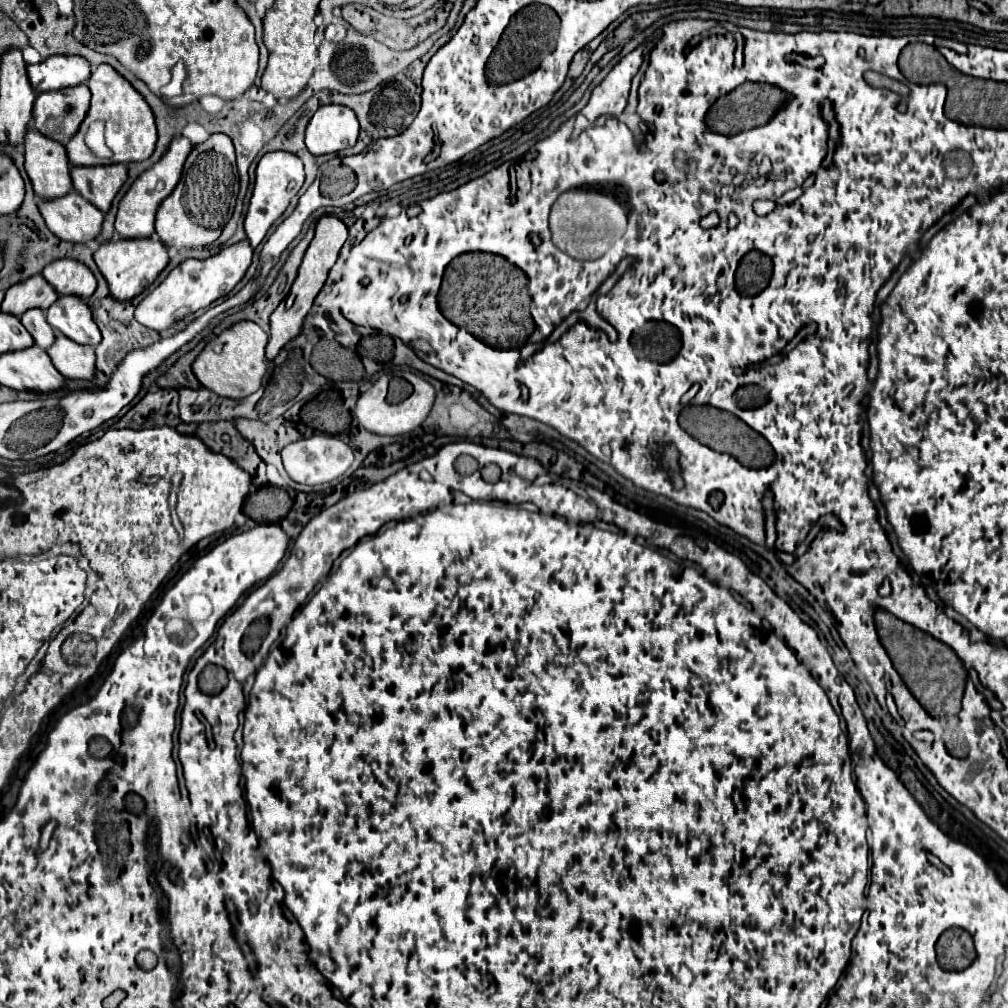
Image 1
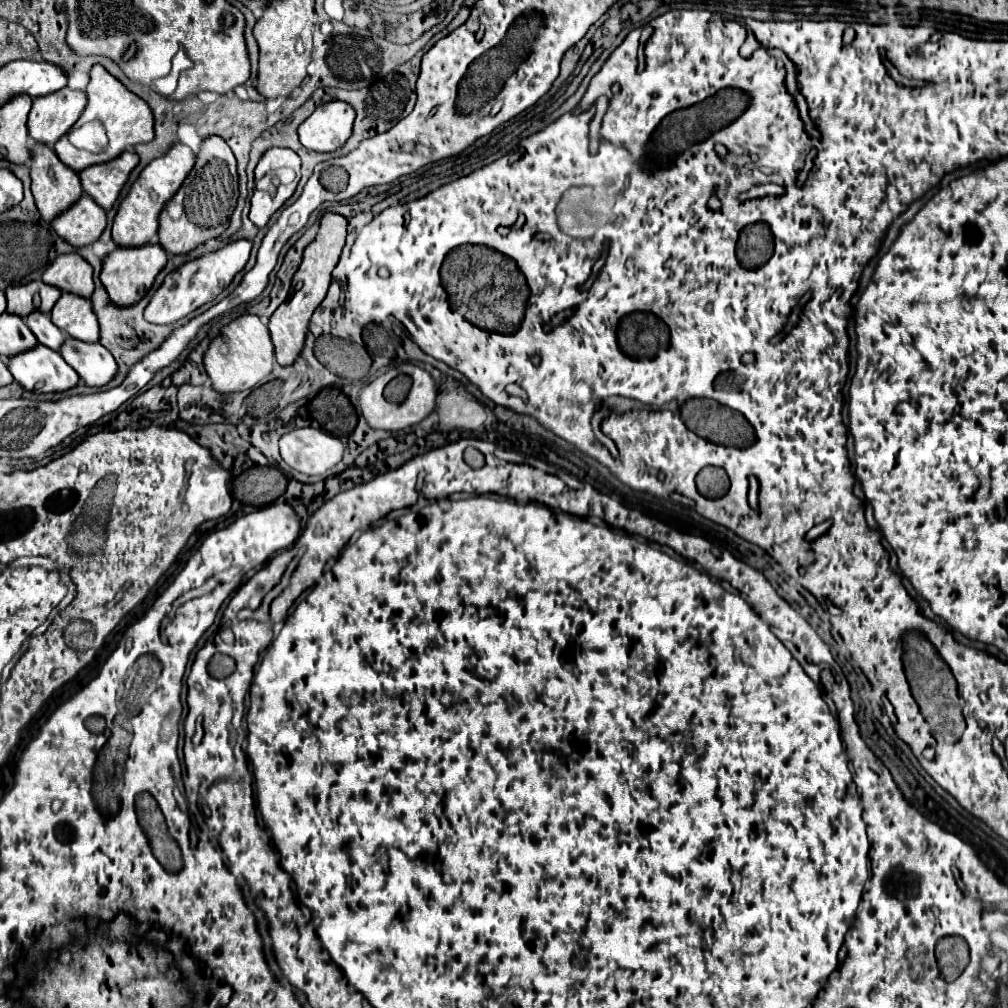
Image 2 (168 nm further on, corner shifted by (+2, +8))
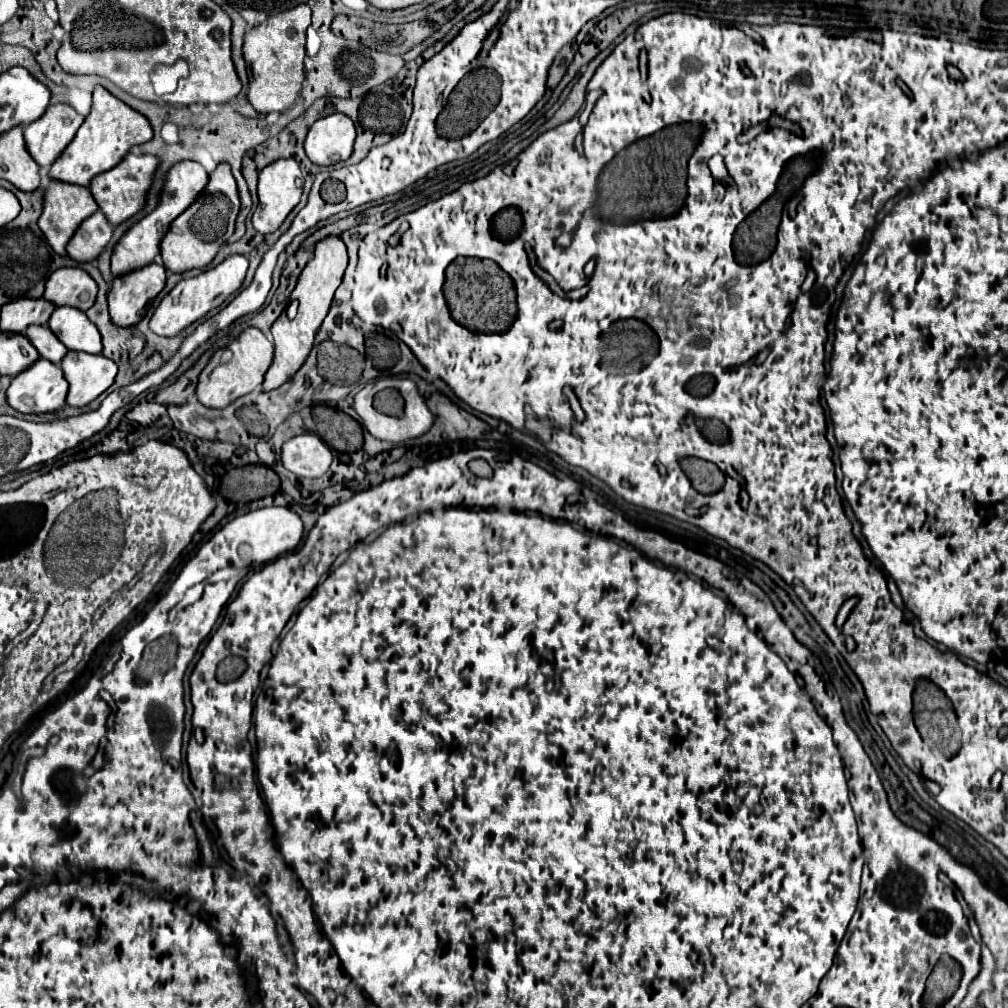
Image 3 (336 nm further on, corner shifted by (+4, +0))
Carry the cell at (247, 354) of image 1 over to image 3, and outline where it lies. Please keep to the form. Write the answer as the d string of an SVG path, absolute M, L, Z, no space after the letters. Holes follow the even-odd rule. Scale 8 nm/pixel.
M248 327L240 333L238 339L234 339L228 347L218 349L204 371L200 373L200 381L196 387L196 395L202 405L212 409L224 409L230 403L234 403L238 397L248 395L256 387L262 385L266 371L272 365L272 343L266 339L266 335L260 329Z

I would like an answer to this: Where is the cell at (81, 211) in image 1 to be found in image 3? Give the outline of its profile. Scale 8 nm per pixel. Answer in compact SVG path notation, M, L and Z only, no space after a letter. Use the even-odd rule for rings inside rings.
M96 211L90 215L90 219L84 219L80 223L80 227L66 245L66 253L78 263L92 261L108 245L110 237L112 237L112 225L106 221L102 211Z

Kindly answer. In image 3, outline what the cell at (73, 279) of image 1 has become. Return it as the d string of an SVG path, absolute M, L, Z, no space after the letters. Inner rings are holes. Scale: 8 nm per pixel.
M62 267L48 277L44 299L52 301L54 305L68 305L88 311L96 301L96 293L98 285L84 269Z

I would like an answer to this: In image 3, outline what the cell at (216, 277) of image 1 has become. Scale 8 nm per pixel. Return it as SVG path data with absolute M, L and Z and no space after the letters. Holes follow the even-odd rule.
M230 255L220 265L216 265L214 269L208 269L196 277L178 281L176 287L168 295L164 295L164 299L156 307L156 311L150 319L150 329L156 335L164 335L164 337L178 335L190 323L198 321L200 317L204 317L214 307L222 305L242 285L242 281L246 277L246 269L248 269L248 259L244 255Z

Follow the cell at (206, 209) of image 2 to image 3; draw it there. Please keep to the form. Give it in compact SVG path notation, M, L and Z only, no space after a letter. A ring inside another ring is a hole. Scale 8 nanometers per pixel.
M218 163L218 167L208 177L206 189L202 189L198 199L172 221L168 233L164 235L160 243L160 255L164 259L164 267L172 273L206 267L218 253L220 245L224 245L228 237L234 233L234 221L238 211L240 211L240 199L230 165Z

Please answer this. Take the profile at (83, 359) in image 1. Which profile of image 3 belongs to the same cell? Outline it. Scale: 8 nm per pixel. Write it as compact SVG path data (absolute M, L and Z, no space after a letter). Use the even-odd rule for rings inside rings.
M68 351L60 363L70 391L66 397L68 405L84 407L104 393L116 379L118 365L104 355L90 355L82 351Z

